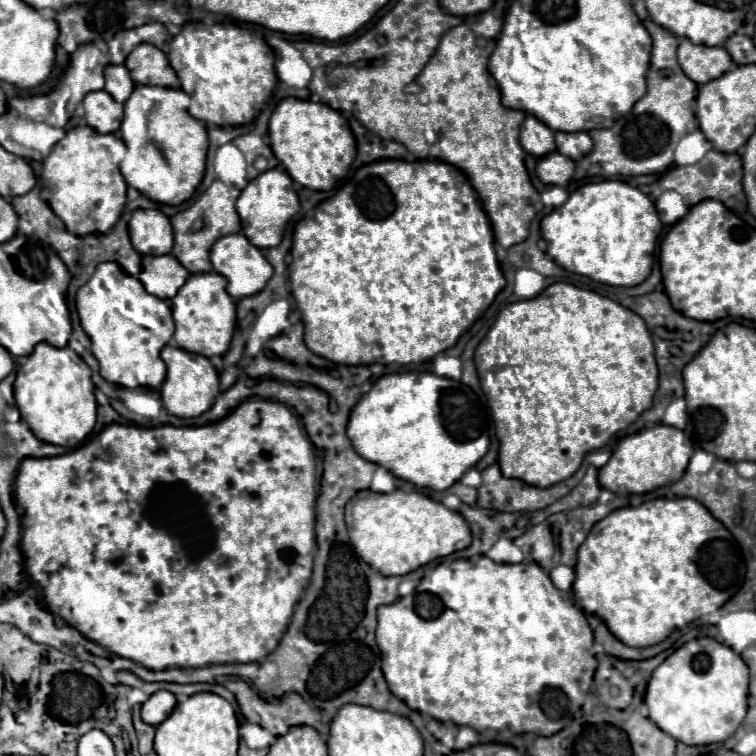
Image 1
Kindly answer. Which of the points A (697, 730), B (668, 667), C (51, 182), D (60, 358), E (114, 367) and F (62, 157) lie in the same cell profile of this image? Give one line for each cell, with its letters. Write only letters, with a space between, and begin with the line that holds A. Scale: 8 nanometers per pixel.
A B
C F
D
E

